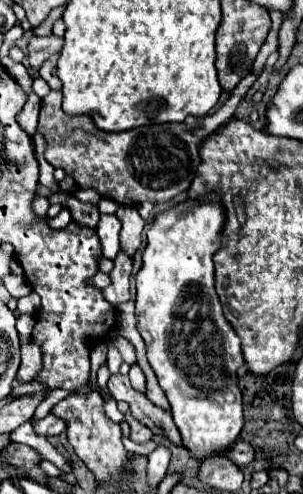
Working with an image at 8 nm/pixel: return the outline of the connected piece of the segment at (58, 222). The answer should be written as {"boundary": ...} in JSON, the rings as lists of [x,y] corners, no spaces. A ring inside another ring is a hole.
{"boundary":[[[62,207],[62,211],[60,211],[54,219],[48,219],[48,223],[50,223],[52,229],[62,229],[62,227],[66,227],[70,221],[72,221],[72,217],[70,217],[68,207]]]}

